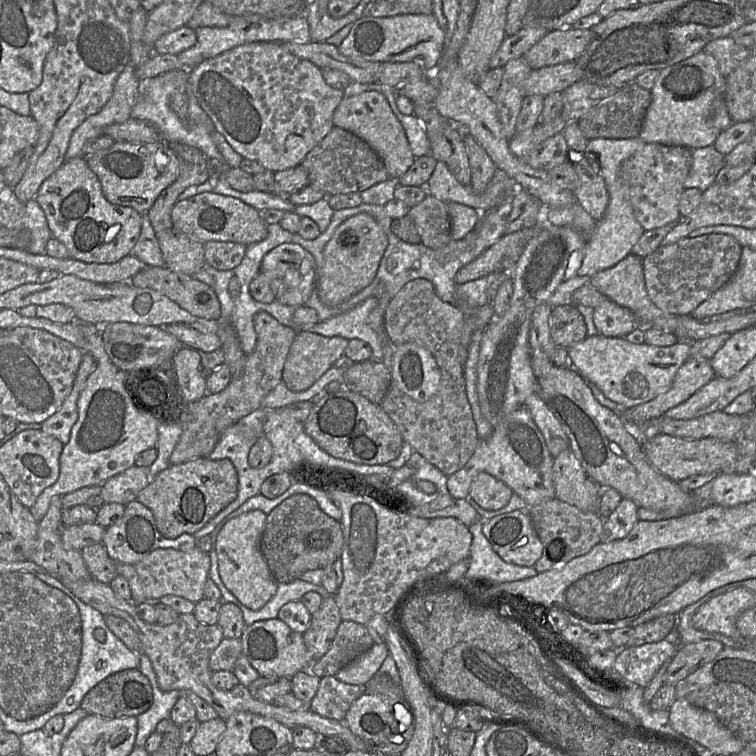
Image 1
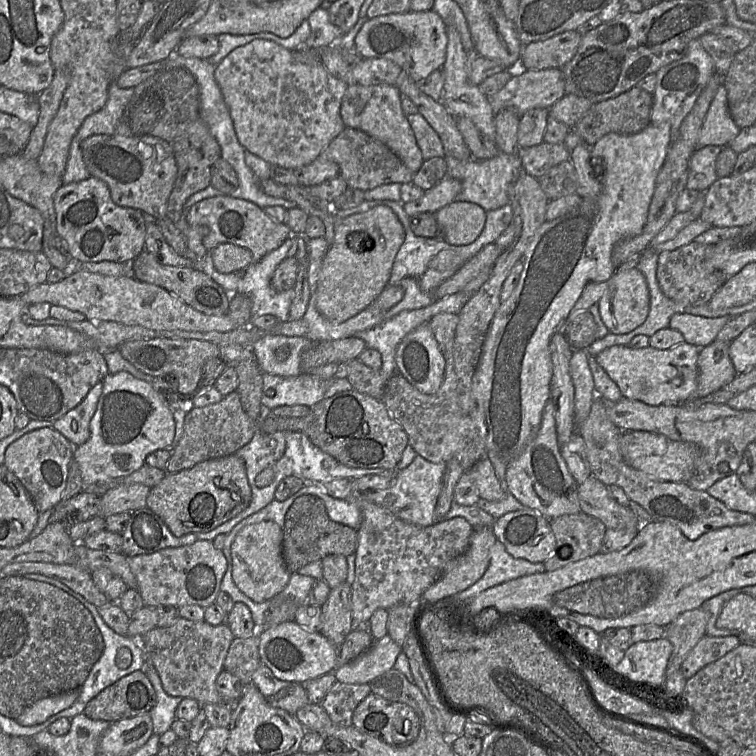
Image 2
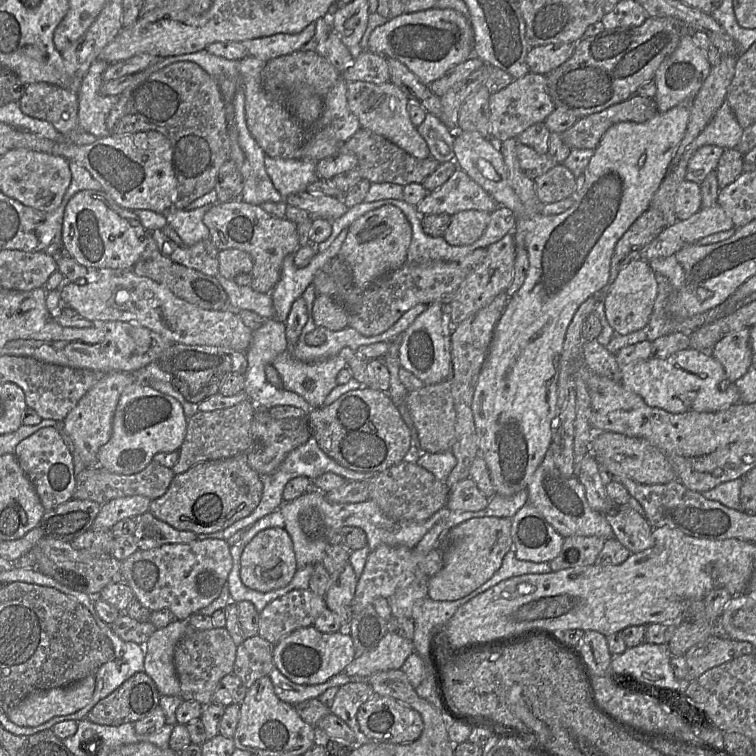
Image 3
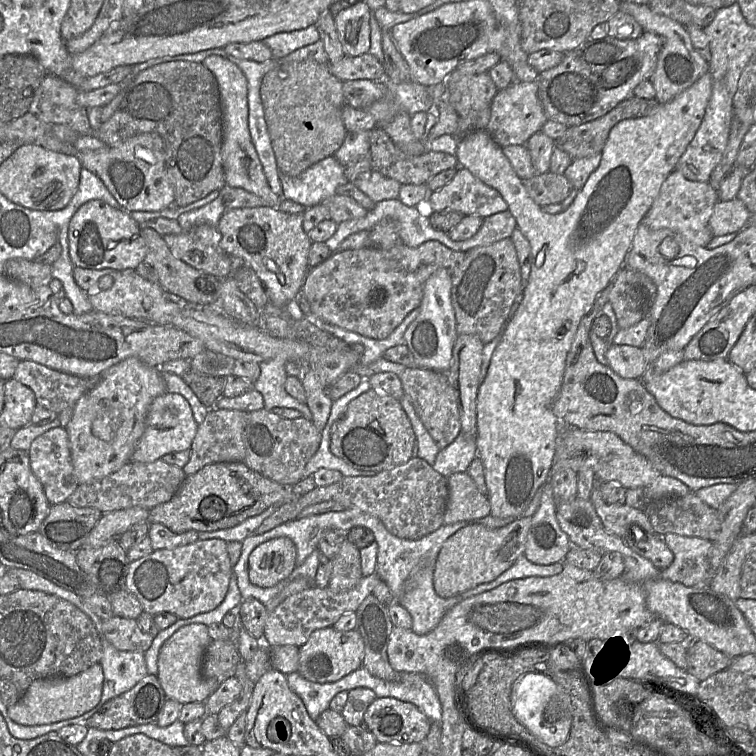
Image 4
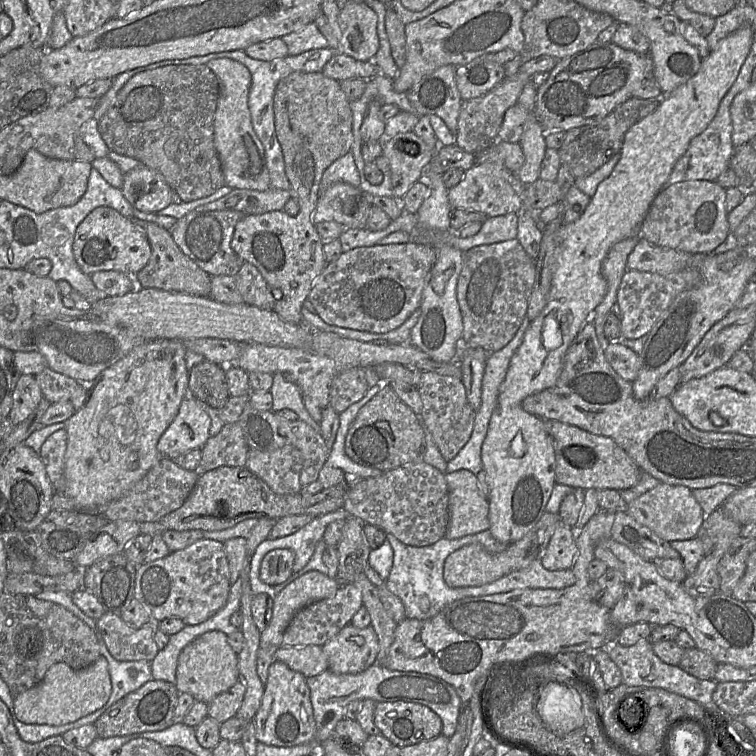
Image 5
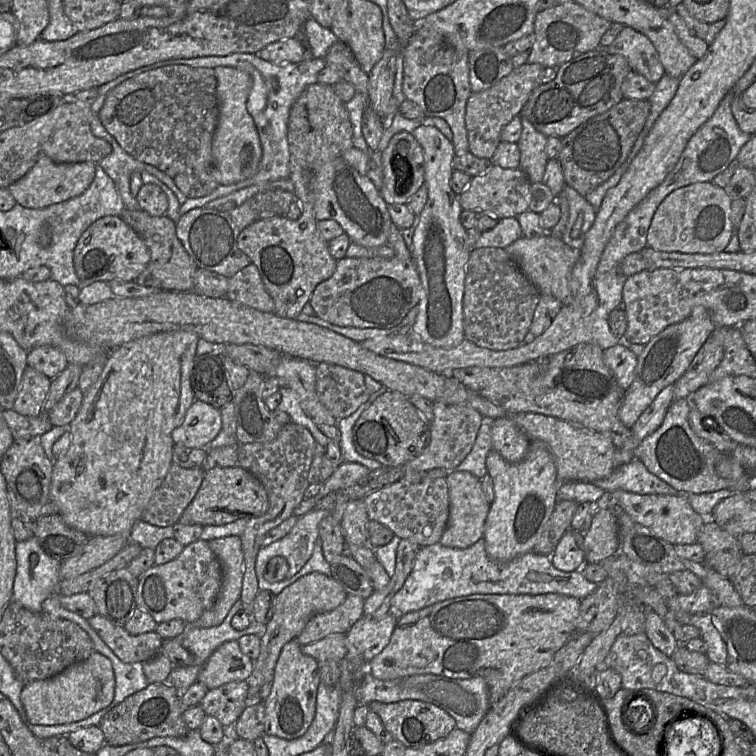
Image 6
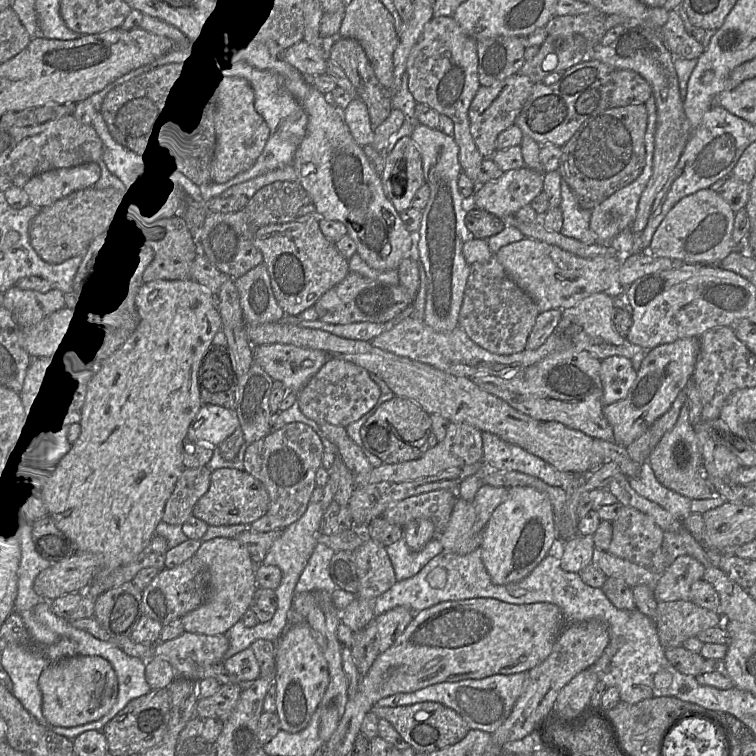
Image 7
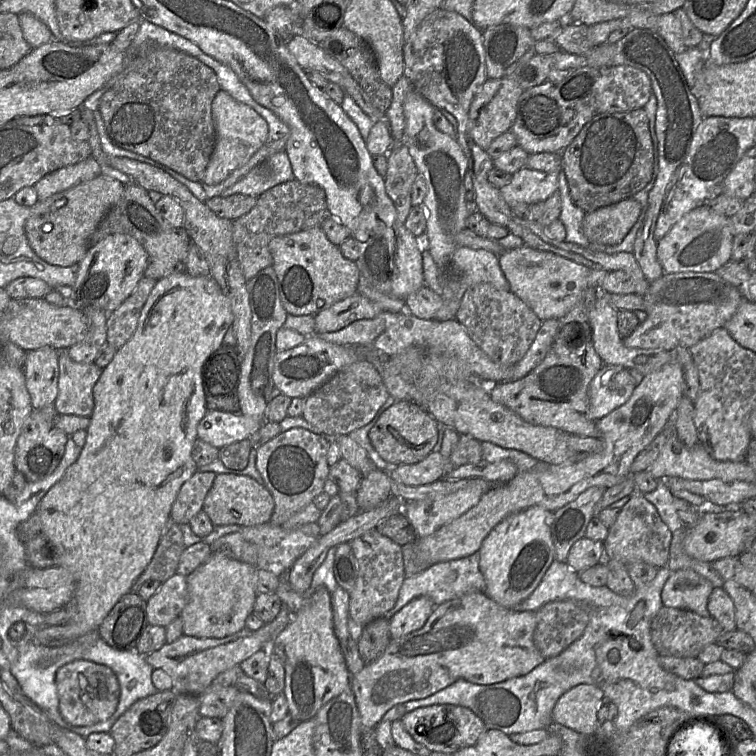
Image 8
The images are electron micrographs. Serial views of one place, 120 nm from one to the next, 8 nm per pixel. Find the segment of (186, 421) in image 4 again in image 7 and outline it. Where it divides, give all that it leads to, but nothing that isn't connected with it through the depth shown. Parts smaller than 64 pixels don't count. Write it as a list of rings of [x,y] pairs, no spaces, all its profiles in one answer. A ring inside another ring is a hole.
[[[202,405],[187,431],[187,439],[219,447],[240,426],[235,410]]]

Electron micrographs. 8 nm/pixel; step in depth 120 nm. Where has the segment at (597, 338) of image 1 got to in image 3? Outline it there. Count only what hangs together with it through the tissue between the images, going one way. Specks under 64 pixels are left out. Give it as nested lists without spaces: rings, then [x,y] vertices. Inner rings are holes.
[[[691,347],[665,358],[651,356],[620,367],[619,382],[639,395],[648,406],[673,414],[717,412],[740,403],[739,391],[735,383],[728,380],[723,366],[710,353]]]

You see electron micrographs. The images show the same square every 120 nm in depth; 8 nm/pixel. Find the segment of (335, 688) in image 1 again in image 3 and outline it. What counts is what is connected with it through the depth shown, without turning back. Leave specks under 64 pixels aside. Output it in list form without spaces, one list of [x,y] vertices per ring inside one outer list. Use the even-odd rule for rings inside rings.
[[[350,682],[339,687],[329,708],[331,713],[341,718],[352,730],[359,733],[356,716],[358,709],[373,695],[377,694],[367,682]]]

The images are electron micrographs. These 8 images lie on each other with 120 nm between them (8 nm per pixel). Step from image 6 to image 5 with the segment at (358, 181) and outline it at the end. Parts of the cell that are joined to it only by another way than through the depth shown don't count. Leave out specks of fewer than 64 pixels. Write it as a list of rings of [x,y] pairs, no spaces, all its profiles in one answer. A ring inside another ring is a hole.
[[[338,182],[321,192],[312,220],[315,224],[336,221],[344,228],[366,228],[370,206],[359,187]]]

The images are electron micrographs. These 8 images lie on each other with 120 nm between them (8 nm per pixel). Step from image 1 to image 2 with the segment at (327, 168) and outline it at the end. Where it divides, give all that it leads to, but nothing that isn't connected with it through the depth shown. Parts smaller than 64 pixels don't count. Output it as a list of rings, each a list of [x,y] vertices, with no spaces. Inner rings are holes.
[[[346,127],[318,157],[335,162],[340,167],[340,174],[348,187],[363,191],[374,189],[389,183],[411,183],[414,172],[408,169],[401,159],[384,143],[367,133]]]

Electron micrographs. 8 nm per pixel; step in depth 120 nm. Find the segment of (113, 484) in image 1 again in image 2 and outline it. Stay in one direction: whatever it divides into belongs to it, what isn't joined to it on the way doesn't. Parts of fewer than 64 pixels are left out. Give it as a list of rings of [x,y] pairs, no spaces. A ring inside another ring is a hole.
[[[144,484],[117,485],[100,497],[100,515],[104,518],[145,508],[150,488]]]

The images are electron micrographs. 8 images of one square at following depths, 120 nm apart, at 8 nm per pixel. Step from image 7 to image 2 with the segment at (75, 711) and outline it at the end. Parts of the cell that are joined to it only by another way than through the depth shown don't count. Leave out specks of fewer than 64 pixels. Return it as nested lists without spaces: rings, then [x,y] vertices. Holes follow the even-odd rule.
[[[79,688],[40,699],[27,707],[16,719],[22,726],[38,725],[52,715],[69,708],[78,699]]]

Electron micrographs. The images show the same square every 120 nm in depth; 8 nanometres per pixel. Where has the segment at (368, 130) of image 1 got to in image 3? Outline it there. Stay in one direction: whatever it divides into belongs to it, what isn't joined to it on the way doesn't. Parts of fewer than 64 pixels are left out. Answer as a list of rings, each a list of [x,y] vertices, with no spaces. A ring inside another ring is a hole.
[[[349,82],[347,102],[349,109],[358,118],[361,129],[370,130],[385,137],[415,158],[425,159],[430,156],[425,140],[419,135],[409,118],[408,97],[392,82],[382,84]]]

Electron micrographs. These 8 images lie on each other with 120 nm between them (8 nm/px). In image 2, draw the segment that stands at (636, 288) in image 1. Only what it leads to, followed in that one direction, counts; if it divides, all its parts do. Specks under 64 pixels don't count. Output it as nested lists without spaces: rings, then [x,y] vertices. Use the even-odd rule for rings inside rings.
[[[675,314],[671,317],[669,328],[679,332],[684,342],[698,349],[711,345],[721,329],[732,317],[704,318],[691,314]]]

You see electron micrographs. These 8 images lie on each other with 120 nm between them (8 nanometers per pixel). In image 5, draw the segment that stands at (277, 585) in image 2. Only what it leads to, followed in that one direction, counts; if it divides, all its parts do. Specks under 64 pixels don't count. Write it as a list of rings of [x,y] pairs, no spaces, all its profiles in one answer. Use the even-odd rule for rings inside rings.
[[[287,548],[269,551],[260,565],[260,579],[270,585],[284,582],[293,573],[294,552]]]

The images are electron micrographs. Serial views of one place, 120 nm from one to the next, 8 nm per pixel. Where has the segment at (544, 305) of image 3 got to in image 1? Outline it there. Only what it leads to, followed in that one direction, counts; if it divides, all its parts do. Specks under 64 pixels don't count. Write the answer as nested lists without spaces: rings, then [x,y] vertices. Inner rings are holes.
[[[639,137],[636,138],[629,138],[629,139],[605,139],[605,138],[596,138],[590,139],[587,141],[587,150],[596,155],[598,159],[598,163],[600,166],[600,174],[605,180],[606,188],[609,193],[609,203],[603,218],[597,222],[596,228],[594,232],[589,237],[583,237],[580,233],[570,227],[563,227],[563,226],[554,226],[545,222],[544,218],[541,217],[541,221],[543,223],[542,229],[526,244],[523,252],[521,253],[520,257],[518,258],[515,265],[509,269],[510,274],[512,275],[513,280],[513,293],[510,298],[509,307],[507,311],[500,317],[494,317],[491,322],[487,325],[487,327],[482,332],[481,340],[480,340],[480,351],[477,363],[477,393],[478,393],[478,402],[480,405],[481,413],[486,418],[486,420],[493,426],[493,428],[508,414],[512,413],[513,411],[521,408],[524,406],[525,400],[533,393],[538,392],[538,383],[535,377],[531,358],[530,358],[530,346],[529,346],[529,330],[531,326],[531,317],[534,309],[539,306],[540,304],[548,304],[551,307],[572,304],[571,298],[573,293],[580,288],[581,286],[588,284],[591,278],[598,272],[613,267],[622,259],[624,259],[627,255],[631,254],[633,246],[639,240],[639,238],[644,233],[643,227],[640,223],[636,220],[634,215],[634,210],[630,201],[630,193],[627,184],[621,179],[619,175],[619,168],[623,161],[630,158],[636,151],[641,149],[645,145],[645,142],[641,140]]]

